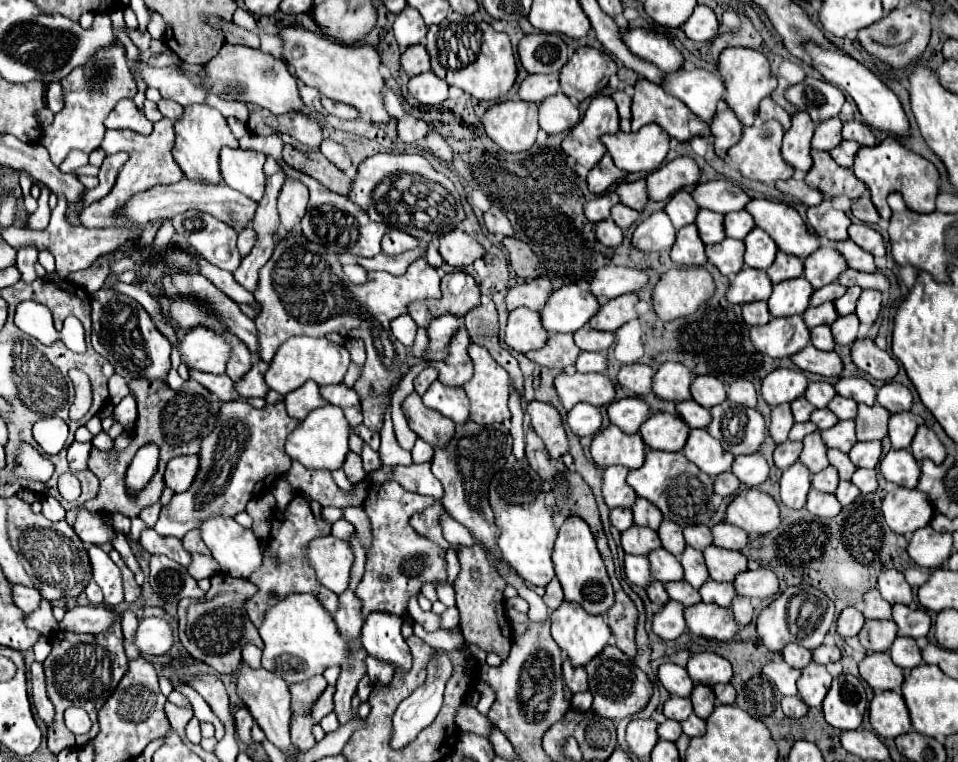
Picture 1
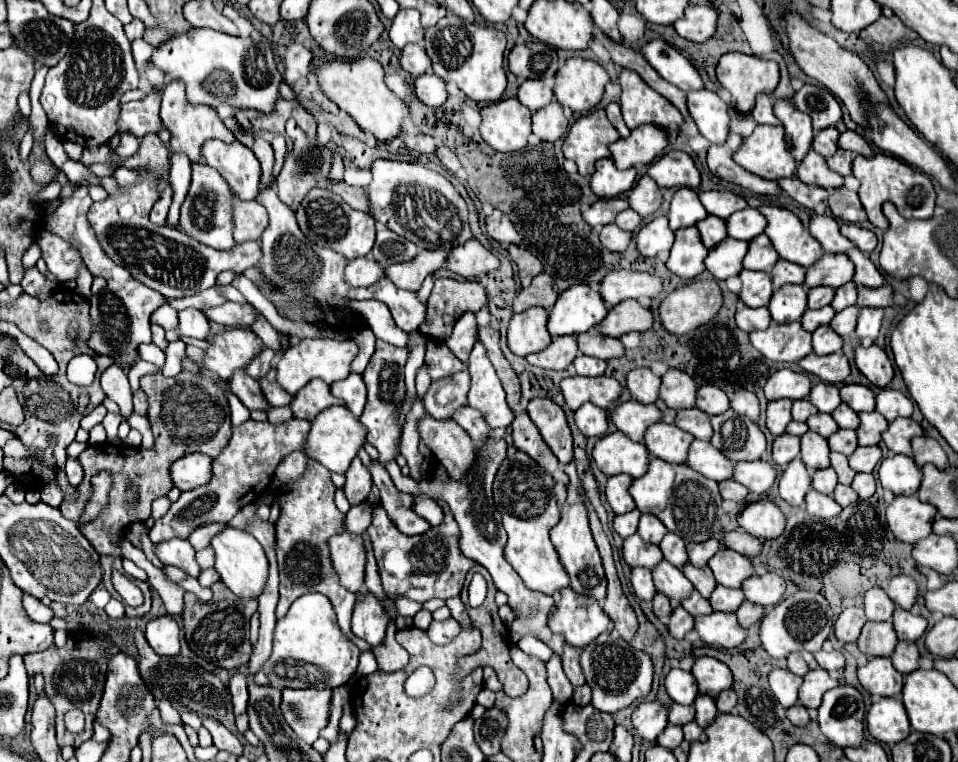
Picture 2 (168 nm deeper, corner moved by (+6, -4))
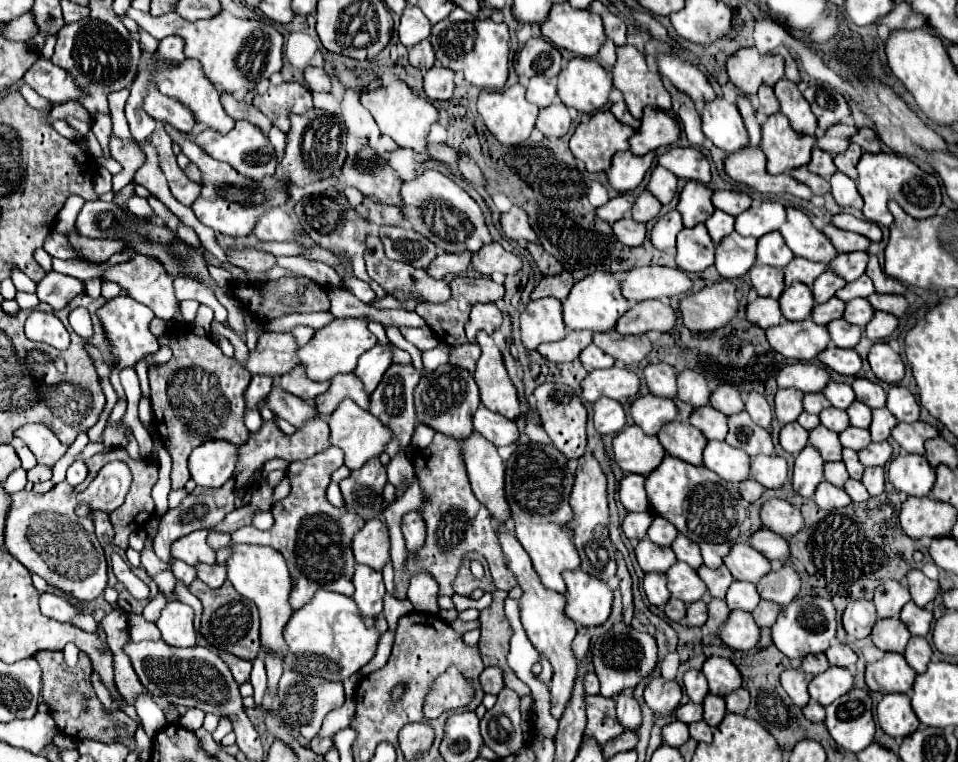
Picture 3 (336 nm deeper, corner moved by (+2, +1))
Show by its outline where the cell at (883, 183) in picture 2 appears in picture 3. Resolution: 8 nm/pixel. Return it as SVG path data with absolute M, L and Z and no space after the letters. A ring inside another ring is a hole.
M863 153L857 163L859 179L857 189L865 201L863 215L865 219L877 223L877 225L891 225L891 213L887 209L887 201L895 199L905 213L909 213L915 219L925 219L935 215L937 207L941 205L941 185L939 179L933 173L923 171L919 165L915 165L909 157L897 155L897 153Z

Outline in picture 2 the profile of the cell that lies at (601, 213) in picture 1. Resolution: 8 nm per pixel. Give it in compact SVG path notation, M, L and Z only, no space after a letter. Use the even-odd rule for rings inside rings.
M601 198L597 200L595 204L591 204L589 210L583 212L583 218L585 222L589 222L589 226L605 226L605 224L611 224L615 222L615 216L629 208L629 202L625 198Z

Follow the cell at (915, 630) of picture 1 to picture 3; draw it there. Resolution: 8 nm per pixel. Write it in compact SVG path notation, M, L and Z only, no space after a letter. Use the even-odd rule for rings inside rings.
M909 601L903 609L901 609L901 621L907 625L911 635L921 635L925 637L931 629L931 621L933 621L933 613L929 609L921 609L917 605L913 605L913 601Z

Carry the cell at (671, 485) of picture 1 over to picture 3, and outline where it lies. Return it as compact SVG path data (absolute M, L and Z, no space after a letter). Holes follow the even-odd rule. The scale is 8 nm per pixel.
M665 455L661 465L647 475L645 491L653 513L665 517L679 533L687 535L695 543L725 543L727 531L733 527L737 517L735 505L741 499L737 485L733 487L703 465L697 467L671 455Z

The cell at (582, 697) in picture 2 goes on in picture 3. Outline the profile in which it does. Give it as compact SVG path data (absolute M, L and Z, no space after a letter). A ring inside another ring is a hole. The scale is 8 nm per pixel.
M589 671L589 675L583 677L583 687L585 687L587 695L597 695L599 693L599 681L597 681L597 675L593 671Z

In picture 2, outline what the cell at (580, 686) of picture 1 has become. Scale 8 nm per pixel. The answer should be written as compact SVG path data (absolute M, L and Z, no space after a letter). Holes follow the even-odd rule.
M565 644L565 652L563 652L563 670L569 678L569 682L573 686L583 686L585 684L585 676L583 676L583 670L581 670L581 664L579 664L579 654L581 650L577 650L575 646L569 646Z

